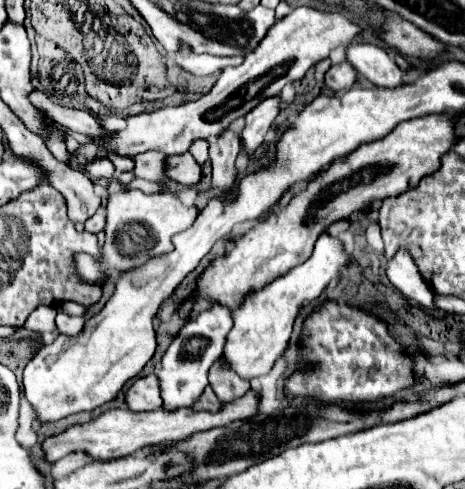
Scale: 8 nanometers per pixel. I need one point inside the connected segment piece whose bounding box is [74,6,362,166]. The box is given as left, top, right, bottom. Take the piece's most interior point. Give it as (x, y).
(296, 42)

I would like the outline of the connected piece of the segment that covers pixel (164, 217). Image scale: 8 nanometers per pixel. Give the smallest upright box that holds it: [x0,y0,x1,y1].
[76,190,198,282]

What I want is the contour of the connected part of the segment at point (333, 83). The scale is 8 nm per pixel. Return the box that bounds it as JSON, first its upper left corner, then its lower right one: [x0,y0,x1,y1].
[326,64,358,92]

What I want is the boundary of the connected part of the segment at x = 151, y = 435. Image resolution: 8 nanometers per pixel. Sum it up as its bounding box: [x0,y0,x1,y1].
[44,390,260,462]

